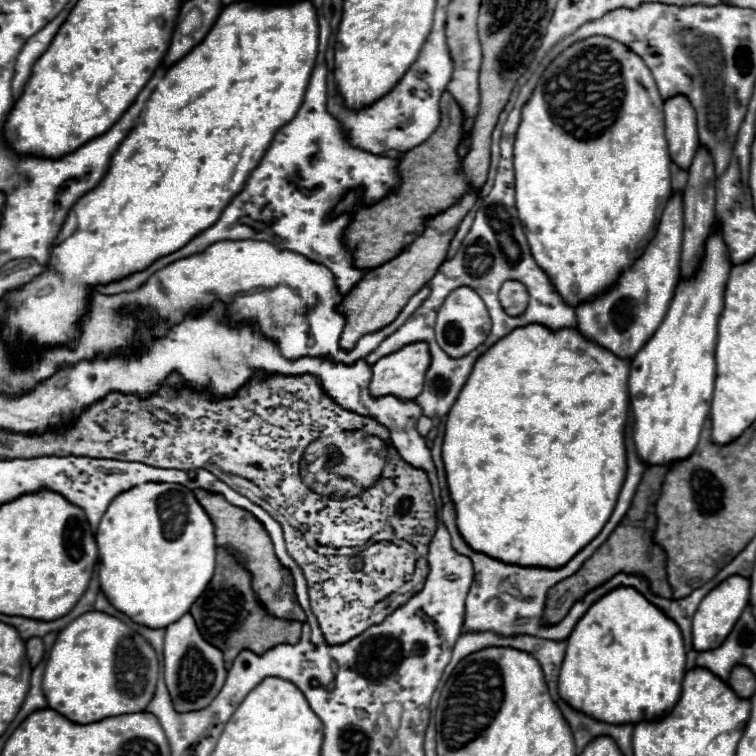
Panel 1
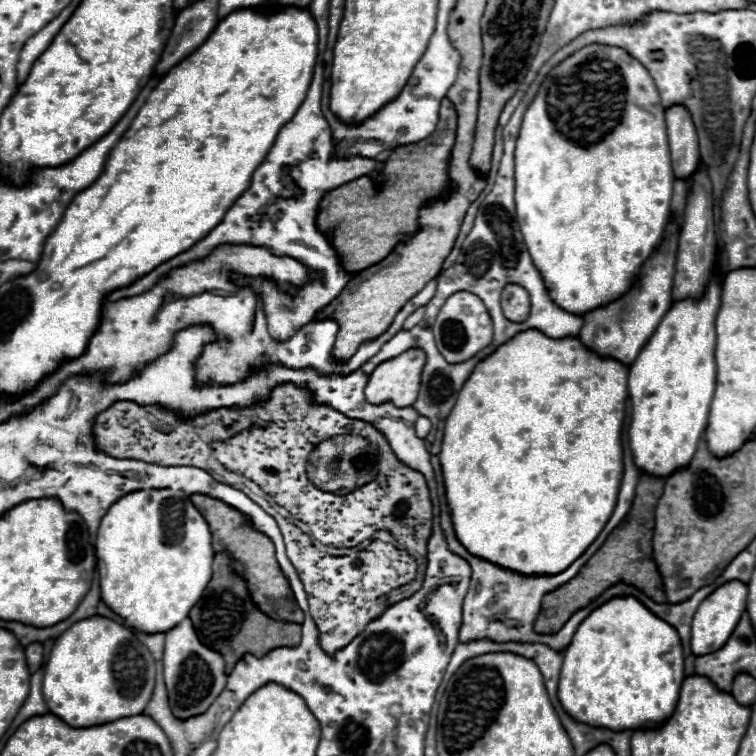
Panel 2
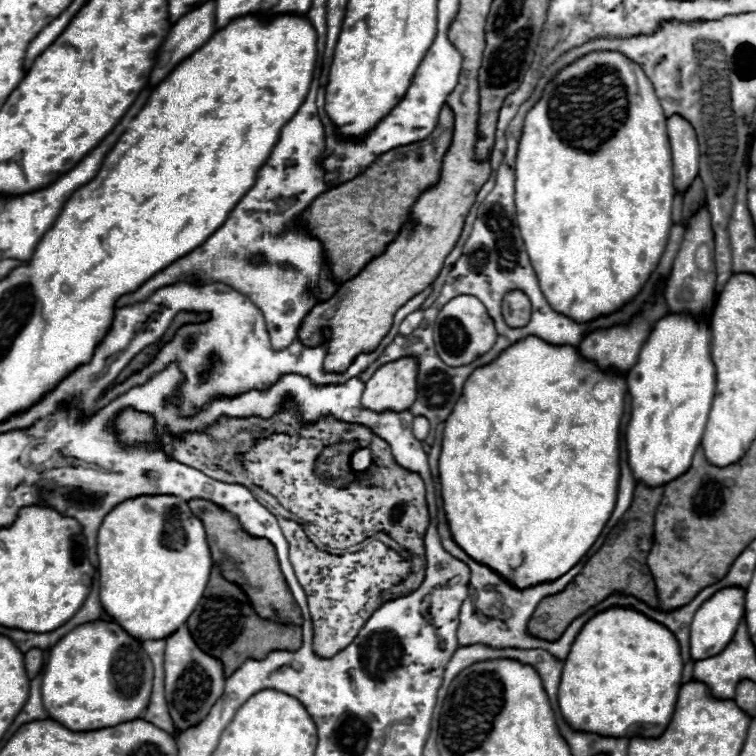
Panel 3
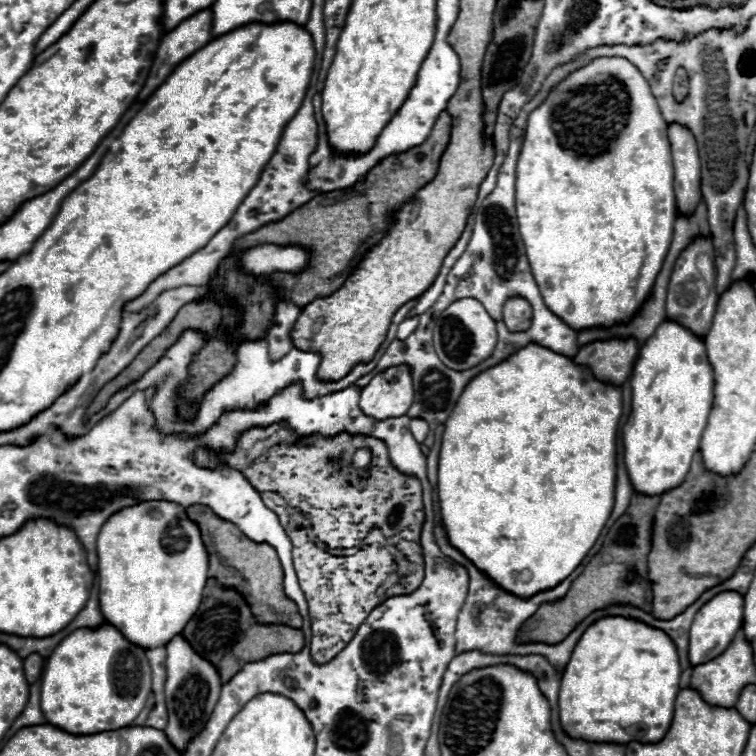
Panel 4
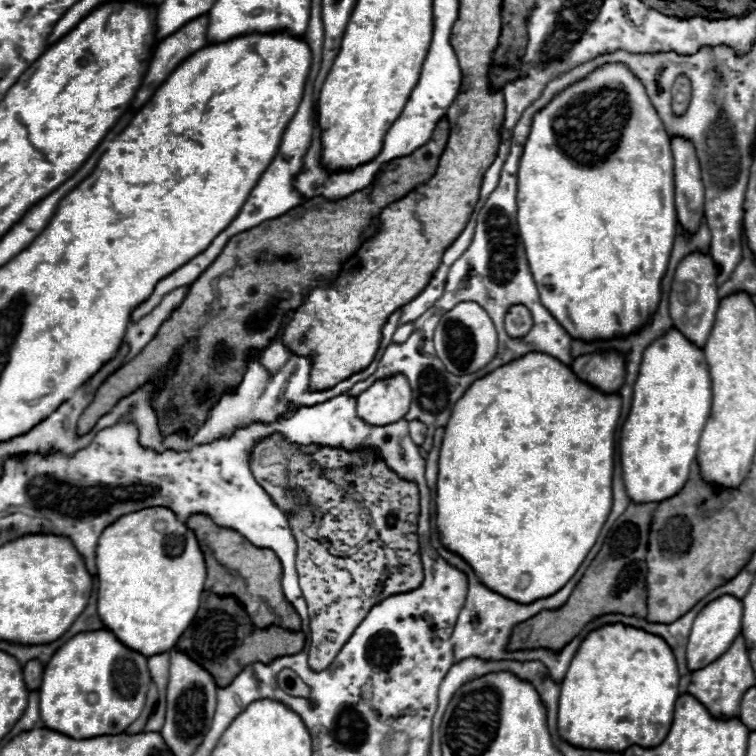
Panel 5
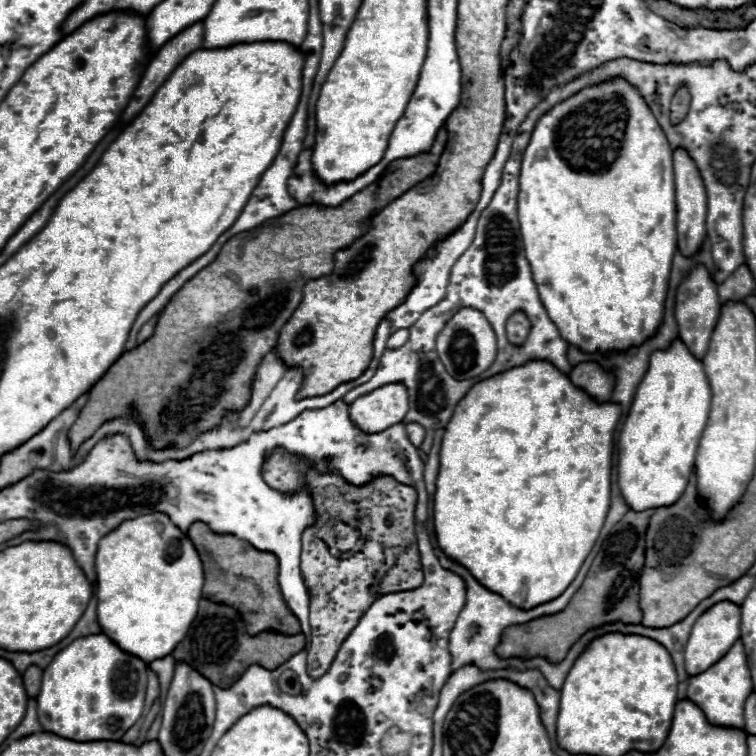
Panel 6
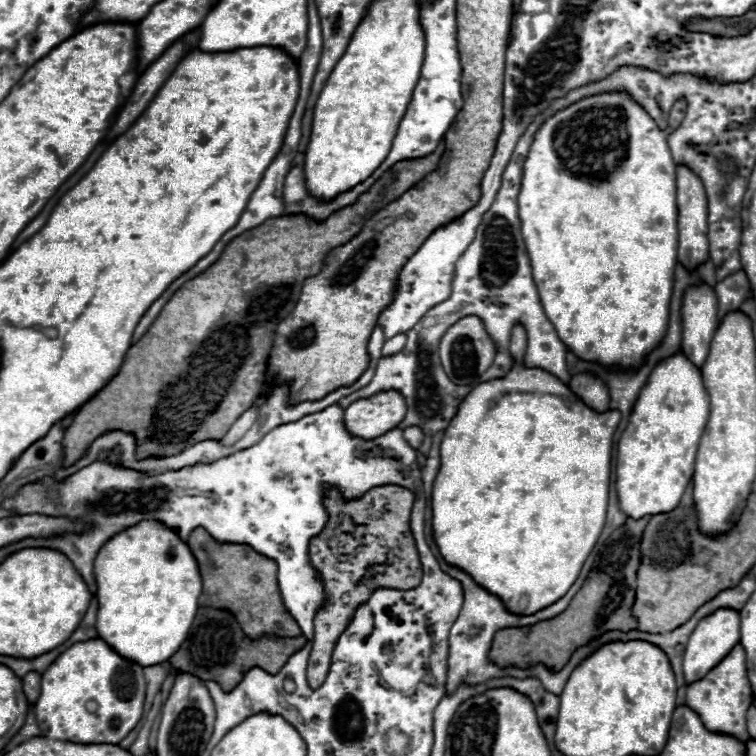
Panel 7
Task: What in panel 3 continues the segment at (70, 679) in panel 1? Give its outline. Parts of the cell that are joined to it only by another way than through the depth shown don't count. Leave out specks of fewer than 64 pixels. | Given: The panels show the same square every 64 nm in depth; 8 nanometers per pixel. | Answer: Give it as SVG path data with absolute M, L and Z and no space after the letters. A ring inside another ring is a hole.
M96 620L76 626L72 632L62 636L50 650L50 658L42 670L42 704L48 716L70 730L98 730L116 726L120 722L128 722L140 716L140 712L148 706L152 694L154 666L142 644L128 636L122 626L116 622Z

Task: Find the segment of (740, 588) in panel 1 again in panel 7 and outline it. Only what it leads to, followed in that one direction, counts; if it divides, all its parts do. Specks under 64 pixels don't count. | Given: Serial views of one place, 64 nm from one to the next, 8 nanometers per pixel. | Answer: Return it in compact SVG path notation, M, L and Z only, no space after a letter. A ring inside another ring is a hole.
M718 608L708 618L700 620L700 624L696 624L696 628L686 644L686 652L684 652L684 660L682 660L686 684L696 682L704 674L708 674L738 642L740 642L740 614L736 610Z

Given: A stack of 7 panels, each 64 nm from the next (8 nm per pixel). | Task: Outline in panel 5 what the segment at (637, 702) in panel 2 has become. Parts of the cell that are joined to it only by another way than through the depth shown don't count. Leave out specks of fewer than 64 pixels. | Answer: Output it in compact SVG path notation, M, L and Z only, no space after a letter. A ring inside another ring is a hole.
M604 624L592 630L574 654L568 672L560 684L560 704L558 704L558 728L560 736L570 744L588 744L588 748L622 748L632 744L650 748L662 744L666 738L674 702L678 698L678 664L672 648L664 638L624 626L624 624Z

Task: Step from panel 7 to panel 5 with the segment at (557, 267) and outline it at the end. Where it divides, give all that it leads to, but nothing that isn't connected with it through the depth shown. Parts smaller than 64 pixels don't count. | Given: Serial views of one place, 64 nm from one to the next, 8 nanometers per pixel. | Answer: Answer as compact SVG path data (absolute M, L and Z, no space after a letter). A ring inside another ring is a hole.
M604 64L592 70L586 78L570 84L566 90L556 94L542 110L534 114L530 134L524 144L522 160L518 166L518 228L526 248L526 258L534 282L538 284L542 304L548 308L548 312L552 312L556 320L560 320L560 326L572 338L582 338L582 340L614 338L618 334L630 334L650 320L660 300L660 280L666 272L676 236L674 166L672 166L672 150L666 128L654 104L648 100L644 84L632 74L632 70L626 64Z

